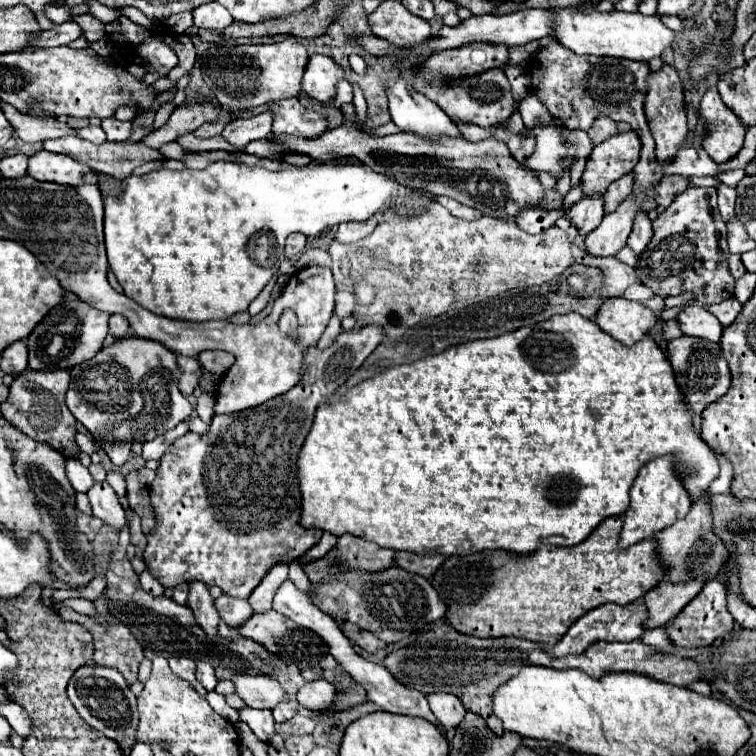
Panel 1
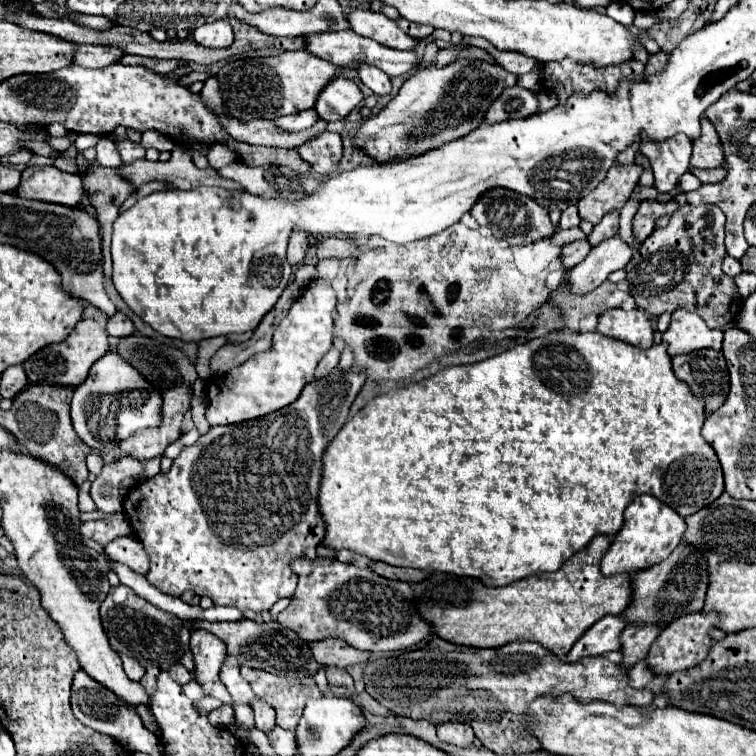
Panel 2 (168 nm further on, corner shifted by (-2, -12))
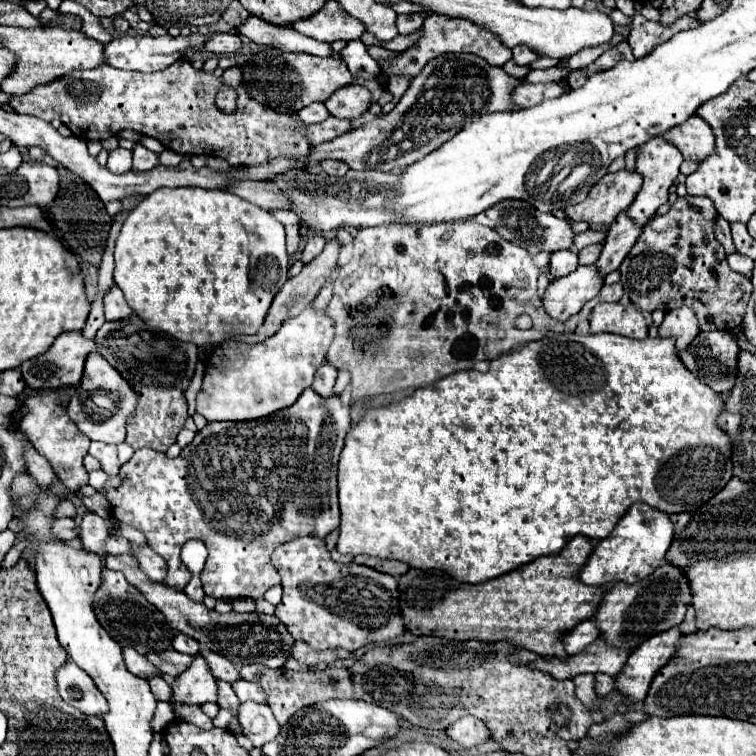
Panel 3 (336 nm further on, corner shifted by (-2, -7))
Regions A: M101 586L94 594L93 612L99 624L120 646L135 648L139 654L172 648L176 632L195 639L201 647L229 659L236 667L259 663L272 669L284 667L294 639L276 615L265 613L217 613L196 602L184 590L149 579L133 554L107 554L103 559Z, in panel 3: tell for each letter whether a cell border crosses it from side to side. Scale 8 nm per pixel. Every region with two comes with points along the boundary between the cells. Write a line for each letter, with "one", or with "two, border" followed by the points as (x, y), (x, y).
A: two, border (104, 568), (119, 570), (176, 631)

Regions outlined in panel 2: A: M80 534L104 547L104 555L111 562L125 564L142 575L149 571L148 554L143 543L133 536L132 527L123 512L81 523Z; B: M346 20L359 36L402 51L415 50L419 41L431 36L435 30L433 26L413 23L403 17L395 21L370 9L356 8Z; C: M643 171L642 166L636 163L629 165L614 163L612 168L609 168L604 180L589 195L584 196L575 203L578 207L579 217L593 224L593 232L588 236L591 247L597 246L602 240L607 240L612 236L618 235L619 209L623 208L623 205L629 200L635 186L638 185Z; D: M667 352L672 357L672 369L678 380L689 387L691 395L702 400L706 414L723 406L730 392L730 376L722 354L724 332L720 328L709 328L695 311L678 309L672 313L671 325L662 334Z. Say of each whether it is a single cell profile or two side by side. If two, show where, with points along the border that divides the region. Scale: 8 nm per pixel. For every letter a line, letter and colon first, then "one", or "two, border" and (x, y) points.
A: two, border (132, 535), (127, 534), (114, 537), (104, 547)
B: two, border (396, 20), (396, 24), (403, 31), (418, 41)
C: two, border (618, 209), (608, 211), (593, 225)
D: two, border (721, 351), (712, 348), (702, 348), (676, 354), (672, 357)

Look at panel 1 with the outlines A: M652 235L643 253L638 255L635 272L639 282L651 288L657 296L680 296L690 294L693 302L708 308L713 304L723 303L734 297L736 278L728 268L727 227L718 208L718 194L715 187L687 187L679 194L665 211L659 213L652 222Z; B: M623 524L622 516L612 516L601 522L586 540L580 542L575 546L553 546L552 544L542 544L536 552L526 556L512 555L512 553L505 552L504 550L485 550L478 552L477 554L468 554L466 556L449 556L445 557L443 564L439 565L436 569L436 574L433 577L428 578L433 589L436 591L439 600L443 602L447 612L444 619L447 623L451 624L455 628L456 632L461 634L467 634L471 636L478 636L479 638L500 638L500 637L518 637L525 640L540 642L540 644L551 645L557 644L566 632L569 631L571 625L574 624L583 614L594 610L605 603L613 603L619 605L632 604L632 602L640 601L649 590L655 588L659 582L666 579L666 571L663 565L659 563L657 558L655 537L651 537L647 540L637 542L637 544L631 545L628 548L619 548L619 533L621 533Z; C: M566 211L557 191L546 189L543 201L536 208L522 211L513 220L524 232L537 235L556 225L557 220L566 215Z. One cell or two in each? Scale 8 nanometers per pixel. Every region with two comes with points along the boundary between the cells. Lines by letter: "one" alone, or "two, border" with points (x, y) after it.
A: one
B: one
C: two, border (537, 207), (550, 209), (563, 209)

